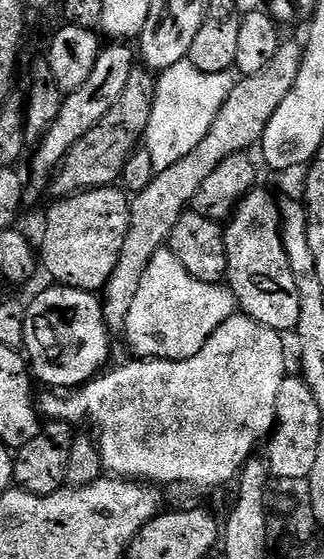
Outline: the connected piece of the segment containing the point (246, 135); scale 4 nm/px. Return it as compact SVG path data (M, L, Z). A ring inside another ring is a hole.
M289 39L282 40L279 51L275 51L275 59L271 59L267 68L259 71L259 75L241 77L234 84L227 103L219 107L219 115L215 115L215 123L211 123L211 131L207 131L207 139L203 139L203 143L199 143L191 155L179 159L175 167L167 167L167 171L154 175L147 187L130 200L129 226L123 239L123 251L119 251L119 263L115 263L115 271L111 271L111 279L107 279L99 297L103 319L110 334L124 334L127 315L131 312L143 274L147 272L147 263L151 263L160 249L166 248L172 229L192 206L195 195L199 195L199 187L203 187L211 171L215 171L223 159L249 153L252 145L253 148L260 146L261 136L267 131L267 123L271 123L271 115L279 111L283 99L291 95L295 79L299 79L302 60L302 46L297 46Z

